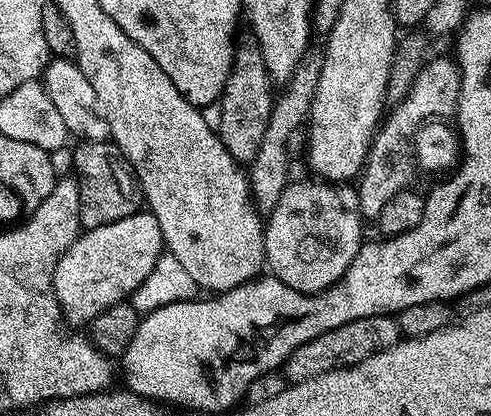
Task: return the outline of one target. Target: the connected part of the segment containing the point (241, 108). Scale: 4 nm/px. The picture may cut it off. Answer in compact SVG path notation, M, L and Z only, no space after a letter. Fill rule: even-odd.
M252 40L238 41L233 52L231 72L219 99L221 115L215 121L215 129L223 148L227 148L229 155L239 164L252 162L259 152L259 144L263 144L263 132L267 132L275 101L273 89L274 83L263 64L257 43Z

